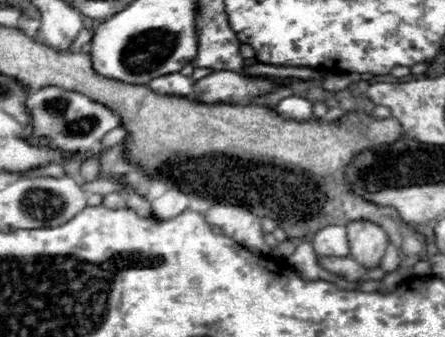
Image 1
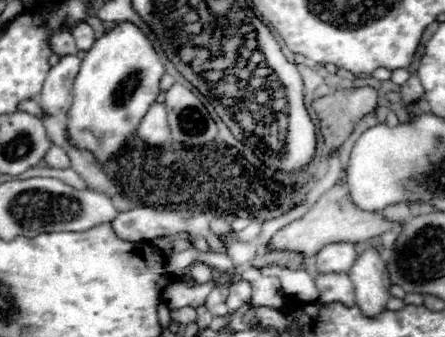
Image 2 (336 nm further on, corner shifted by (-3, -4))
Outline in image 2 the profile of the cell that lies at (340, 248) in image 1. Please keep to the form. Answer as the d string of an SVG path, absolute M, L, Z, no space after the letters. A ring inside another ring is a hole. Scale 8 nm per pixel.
M350 242L328 244L316 254L318 272L348 272L356 260L356 246Z

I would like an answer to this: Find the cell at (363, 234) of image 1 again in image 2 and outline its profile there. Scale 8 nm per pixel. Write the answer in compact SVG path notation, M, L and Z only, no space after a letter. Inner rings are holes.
M366 248L348 274L354 282L356 304L364 316L376 316L376 312L382 312L390 296L390 274L378 248Z

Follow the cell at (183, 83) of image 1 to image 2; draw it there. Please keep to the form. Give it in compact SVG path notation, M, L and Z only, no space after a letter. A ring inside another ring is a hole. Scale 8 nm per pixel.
M154 102L146 116L142 118L142 124L136 132L144 142L148 144L166 144L170 142L170 128L168 128L168 112L166 104Z

